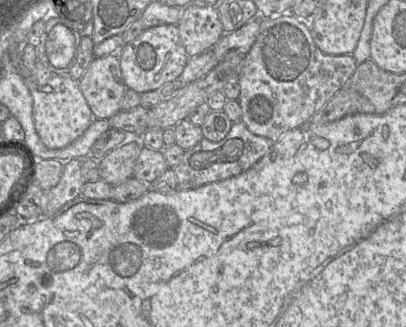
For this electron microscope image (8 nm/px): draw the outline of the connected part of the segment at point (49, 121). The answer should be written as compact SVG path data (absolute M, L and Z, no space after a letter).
M32 73L31 79L30 77L23 79L33 98L33 120L36 132L47 148L61 149L68 146L79 138L94 120L94 114L80 90L78 80L72 77L54 75L45 84L38 84L32 80Z

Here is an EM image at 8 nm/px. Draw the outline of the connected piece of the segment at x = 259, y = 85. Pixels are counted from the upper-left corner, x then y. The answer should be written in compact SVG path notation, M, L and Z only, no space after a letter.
M287 12L269 18L261 18L258 36L243 60L238 79L238 98L241 121L255 135L263 136L272 143L284 134L305 126L311 118L343 87L357 68L351 54L331 55L322 52L314 43L308 22Z

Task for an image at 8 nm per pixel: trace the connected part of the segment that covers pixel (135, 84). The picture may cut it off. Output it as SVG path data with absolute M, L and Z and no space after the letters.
M175 24L145 29L136 39L125 43L116 54L120 59L125 84L137 93L156 90L165 83L177 79L182 74L189 58Z

